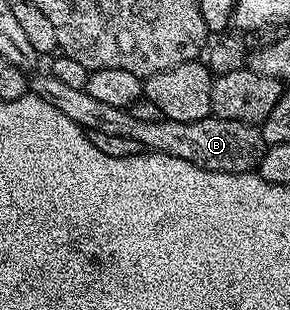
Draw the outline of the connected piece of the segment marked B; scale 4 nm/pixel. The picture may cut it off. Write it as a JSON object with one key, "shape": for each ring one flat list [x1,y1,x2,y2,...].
{"shape":[[35,73,29,79,29,91,38,98,47,100,48,104,52,104,54,108,60,109,60,112,84,130,109,132,112,135,136,140,147,151,170,154,180,160,188,160,202,170,248,174,257,171,258,164,268,149,261,129,258,126,250,126,246,122,224,120,213,116,195,122,170,119,138,120,131,111,118,109,112,104,93,99,86,90,71,88,68,84,61,83,52,73,37,74]]}

